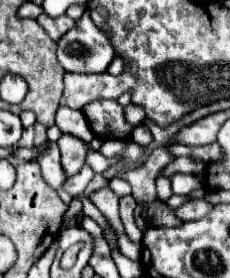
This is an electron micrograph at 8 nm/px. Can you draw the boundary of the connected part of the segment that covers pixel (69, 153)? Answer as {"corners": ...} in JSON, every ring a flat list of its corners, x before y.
{"corners":[[61,135,59,141,57,141,59,149,61,149,61,165,63,165,63,171,67,177,73,177,81,171,83,163,85,163,85,143,77,137,67,137,67,135]]}

